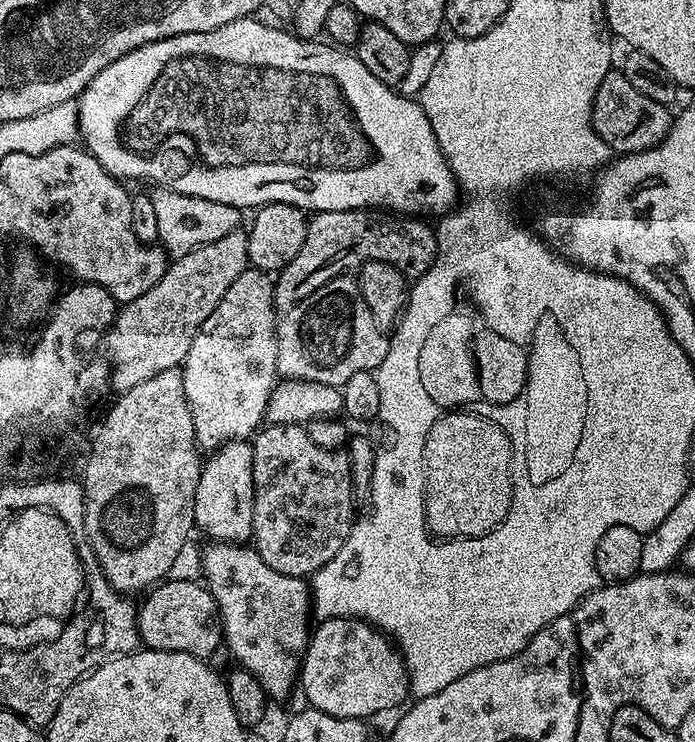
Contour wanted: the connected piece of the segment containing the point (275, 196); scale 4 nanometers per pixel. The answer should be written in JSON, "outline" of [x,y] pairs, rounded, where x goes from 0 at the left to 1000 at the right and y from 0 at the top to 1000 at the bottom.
{"outline":[[[370,24],[338,27],[308,40],[256,46],[237,54],[223,54],[196,65],[187,73],[170,78],[153,94],[142,97],[112,131],[115,152],[114,187],[128,208],[168,244],[209,243],[213,251],[242,253],[256,261],[273,261],[279,267],[296,267],[302,272],[319,272],[347,283],[367,283],[383,275],[420,275],[445,287],[496,286],[505,280],[541,283],[560,280],[560,287],[580,288],[587,294],[632,294],[655,282],[659,275],[659,244],[647,229],[645,216],[624,186],[619,159],[604,147],[597,133],[574,129],[568,117],[544,111],[511,73],[491,67],[459,53],[433,54],[419,42],[390,38]]]}

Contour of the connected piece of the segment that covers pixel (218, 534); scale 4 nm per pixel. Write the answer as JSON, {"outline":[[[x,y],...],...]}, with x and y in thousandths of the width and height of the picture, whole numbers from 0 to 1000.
{"outline":[[[355,592],[332,593],[309,605],[292,621],[285,660],[279,666],[281,710],[299,721],[304,729],[322,728],[327,733],[361,729],[365,704],[365,639],[363,637],[363,601]]]}

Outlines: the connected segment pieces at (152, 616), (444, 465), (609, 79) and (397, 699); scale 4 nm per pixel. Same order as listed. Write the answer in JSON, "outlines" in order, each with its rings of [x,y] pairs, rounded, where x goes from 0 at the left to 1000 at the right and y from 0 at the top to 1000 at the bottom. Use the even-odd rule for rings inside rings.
{"outlines":[[[[237,780],[223,788],[206,805],[207,815],[203,813],[196,826],[201,867],[206,872],[222,876],[266,879],[275,884],[299,887],[299,883],[319,868],[317,818],[292,786],[247,780]]],[[[645,553],[619,574],[610,597],[610,697],[627,725],[696,722],[725,704],[737,681],[737,597],[719,573],[682,555]]],[[[892,94],[875,97],[872,105],[866,105],[866,116],[860,116],[860,127],[855,127],[852,168],[860,186],[866,186],[866,191],[872,191],[876,202],[886,208],[935,202],[950,194],[967,174],[968,160],[963,142],[929,132],[929,127],[915,120]]],[[[479,830],[473,836],[460,836],[456,842],[447,853],[429,907],[430,931],[437,931],[447,953],[481,968],[528,972],[529,965],[558,960],[573,953],[581,942],[588,942],[587,904],[581,887],[568,867],[540,841],[528,841],[525,836],[514,836],[509,830]]]]}

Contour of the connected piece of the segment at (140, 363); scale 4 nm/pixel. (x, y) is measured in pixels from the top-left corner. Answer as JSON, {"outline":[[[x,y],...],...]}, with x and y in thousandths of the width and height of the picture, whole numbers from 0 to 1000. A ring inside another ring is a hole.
{"outline":[[[341,310],[325,315],[325,321],[314,321],[314,326],[292,329],[278,340],[249,349],[236,367],[227,385],[216,385],[204,402],[193,402],[193,407],[177,411],[168,419],[165,431],[155,438],[150,453],[150,469],[155,473],[154,489],[158,492],[158,523],[171,531],[199,520],[199,515],[210,515],[210,509],[222,509],[222,504],[233,504],[233,499],[259,496],[268,477],[273,472],[273,461],[279,461],[279,450],[302,429],[302,423],[319,407],[325,391],[331,391],[337,375],[358,361],[357,314]]]}

